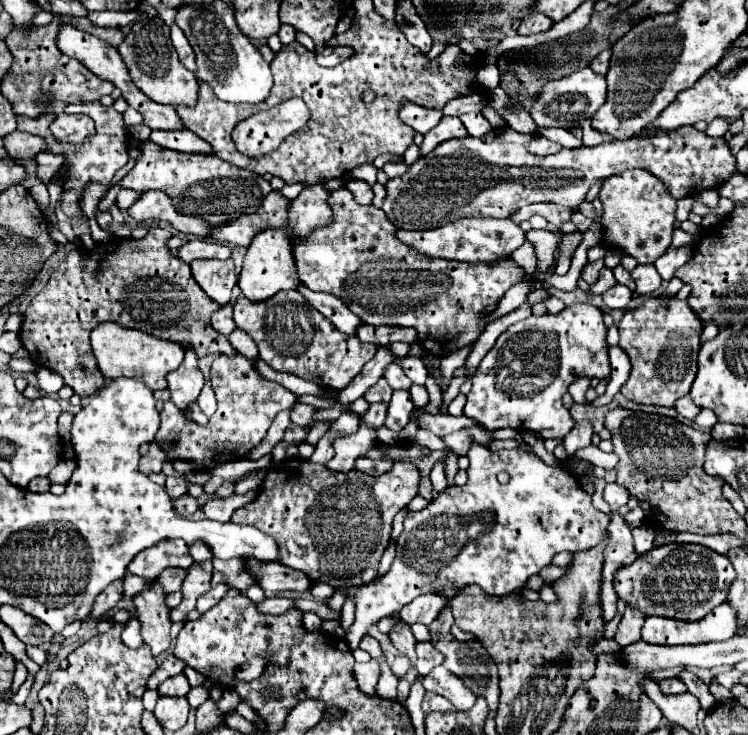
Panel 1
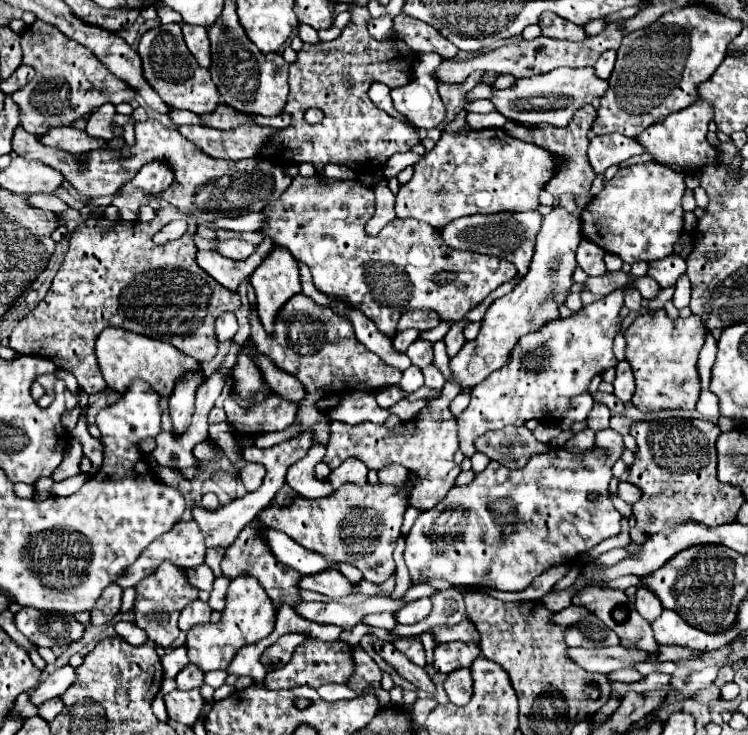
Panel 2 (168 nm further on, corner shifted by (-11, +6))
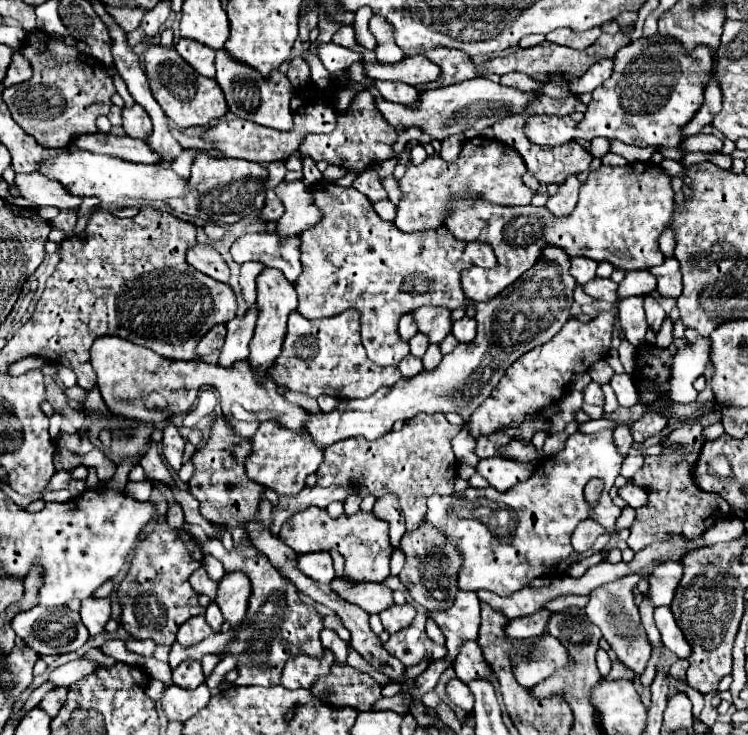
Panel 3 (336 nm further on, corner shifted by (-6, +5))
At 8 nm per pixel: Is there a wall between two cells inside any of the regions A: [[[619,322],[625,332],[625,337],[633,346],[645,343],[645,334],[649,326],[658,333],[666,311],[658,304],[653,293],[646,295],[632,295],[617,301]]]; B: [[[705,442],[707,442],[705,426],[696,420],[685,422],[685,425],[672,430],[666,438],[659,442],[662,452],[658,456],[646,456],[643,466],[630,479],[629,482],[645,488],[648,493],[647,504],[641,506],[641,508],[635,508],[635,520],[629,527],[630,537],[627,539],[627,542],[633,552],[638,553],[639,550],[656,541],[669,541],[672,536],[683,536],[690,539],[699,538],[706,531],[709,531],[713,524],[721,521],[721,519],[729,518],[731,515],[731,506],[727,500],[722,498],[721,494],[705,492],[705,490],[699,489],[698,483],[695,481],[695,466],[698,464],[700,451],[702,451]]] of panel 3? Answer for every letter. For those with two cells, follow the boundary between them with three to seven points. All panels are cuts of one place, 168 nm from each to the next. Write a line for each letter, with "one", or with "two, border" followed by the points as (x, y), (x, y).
A: two, border (643, 295), (642, 307), (649, 325)
B: one

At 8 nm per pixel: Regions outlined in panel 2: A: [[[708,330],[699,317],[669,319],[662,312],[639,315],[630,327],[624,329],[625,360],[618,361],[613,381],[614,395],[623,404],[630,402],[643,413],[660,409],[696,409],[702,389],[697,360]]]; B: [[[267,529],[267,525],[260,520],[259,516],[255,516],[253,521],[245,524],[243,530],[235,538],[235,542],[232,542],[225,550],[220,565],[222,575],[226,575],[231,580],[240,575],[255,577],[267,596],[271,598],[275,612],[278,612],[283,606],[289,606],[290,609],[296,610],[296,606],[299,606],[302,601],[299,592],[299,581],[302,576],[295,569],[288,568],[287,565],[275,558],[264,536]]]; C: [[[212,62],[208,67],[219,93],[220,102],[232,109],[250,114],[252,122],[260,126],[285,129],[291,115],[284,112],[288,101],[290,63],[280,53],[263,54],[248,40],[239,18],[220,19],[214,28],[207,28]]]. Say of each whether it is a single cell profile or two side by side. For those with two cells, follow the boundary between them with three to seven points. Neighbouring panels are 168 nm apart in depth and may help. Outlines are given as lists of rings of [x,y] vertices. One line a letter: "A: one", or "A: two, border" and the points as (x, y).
A: two, border (625, 360), (630, 364), (635, 383), (635, 390), (630, 398), (630, 402)
B: one
C: two, border (284, 112), (274, 116), (256, 114), (253, 117)

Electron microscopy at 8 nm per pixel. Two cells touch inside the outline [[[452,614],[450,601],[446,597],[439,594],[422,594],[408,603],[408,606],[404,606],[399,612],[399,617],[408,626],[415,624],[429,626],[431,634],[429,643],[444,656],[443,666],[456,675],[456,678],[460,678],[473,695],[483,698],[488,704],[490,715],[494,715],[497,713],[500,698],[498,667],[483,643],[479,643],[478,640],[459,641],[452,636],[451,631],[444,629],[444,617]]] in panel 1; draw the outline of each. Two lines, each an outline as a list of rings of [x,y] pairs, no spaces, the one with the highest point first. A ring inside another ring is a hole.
[[[422,594],[404,606],[399,612],[402,622],[408,626],[424,624],[430,626],[439,618],[441,611],[450,606],[450,601],[439,594]]]
[[[448,606],[441,611],[435,622],[430,623],[431,640],[429,643],[444,656],[443,666],[456,675],[456,678],[460,678],[473,695],[483,698],[488,704],[490,715],[494,715],[497,713],[500,698],[498,667],[483,643],[479,643],[478,640],[459,641],[452,636],[451,631],[444,629],[444,617],[452,614],[451,607]]]

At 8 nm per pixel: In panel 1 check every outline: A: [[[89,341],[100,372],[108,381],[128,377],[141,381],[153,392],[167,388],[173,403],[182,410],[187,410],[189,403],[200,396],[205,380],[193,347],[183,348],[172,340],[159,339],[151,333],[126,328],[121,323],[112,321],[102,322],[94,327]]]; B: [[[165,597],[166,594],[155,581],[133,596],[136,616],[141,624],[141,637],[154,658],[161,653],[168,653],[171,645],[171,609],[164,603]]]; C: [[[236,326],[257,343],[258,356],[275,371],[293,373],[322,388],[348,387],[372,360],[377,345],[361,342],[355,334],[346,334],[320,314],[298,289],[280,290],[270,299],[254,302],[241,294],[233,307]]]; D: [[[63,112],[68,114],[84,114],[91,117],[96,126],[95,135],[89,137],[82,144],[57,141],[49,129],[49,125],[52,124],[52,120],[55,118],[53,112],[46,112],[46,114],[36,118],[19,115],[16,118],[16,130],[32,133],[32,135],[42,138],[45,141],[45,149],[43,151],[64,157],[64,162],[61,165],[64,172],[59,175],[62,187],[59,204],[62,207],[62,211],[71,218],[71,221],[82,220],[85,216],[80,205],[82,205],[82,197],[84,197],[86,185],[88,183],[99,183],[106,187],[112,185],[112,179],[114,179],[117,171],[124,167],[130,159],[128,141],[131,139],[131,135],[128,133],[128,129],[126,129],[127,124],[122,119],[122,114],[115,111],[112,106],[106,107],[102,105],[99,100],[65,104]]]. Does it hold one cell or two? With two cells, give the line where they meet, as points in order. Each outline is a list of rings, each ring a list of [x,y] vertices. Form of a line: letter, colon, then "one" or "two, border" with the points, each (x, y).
A: two, border (184, 348), (181, 362), (166, 376), (167, 387)
B: one
C: one
D: one

